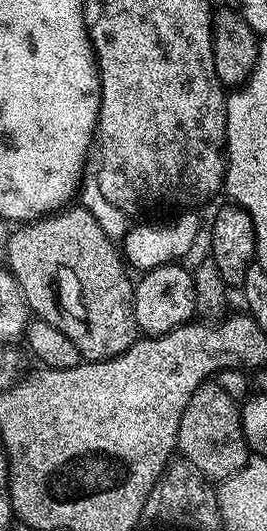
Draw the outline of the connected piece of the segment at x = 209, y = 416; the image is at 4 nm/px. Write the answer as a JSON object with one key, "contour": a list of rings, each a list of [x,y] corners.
{"contour":[[[204,383],[189,399],[179,420],[178,452],[184,453],[193,470],[204,478],[226,479],[242,469],[249,460],[249,450],[239,418],[240,406],[215,383]]]}

